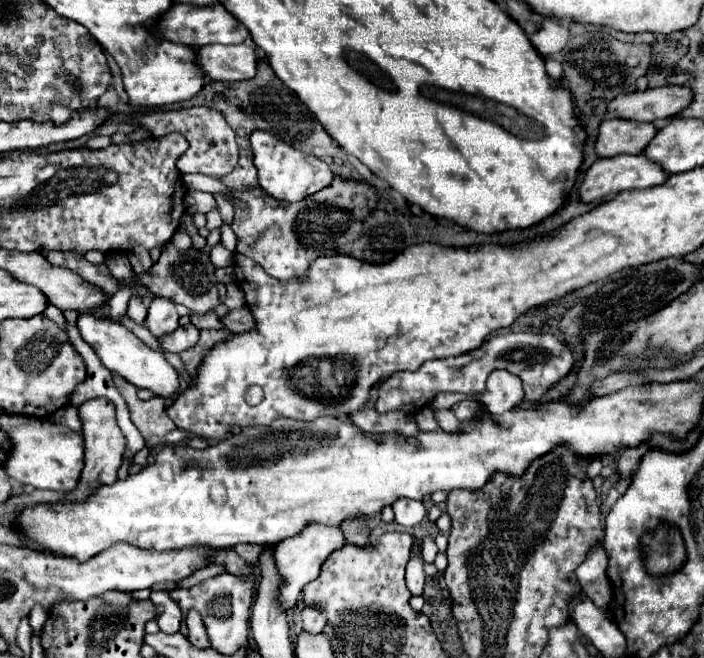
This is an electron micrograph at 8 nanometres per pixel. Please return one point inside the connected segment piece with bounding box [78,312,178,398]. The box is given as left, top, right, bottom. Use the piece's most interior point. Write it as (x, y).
(120, 350)

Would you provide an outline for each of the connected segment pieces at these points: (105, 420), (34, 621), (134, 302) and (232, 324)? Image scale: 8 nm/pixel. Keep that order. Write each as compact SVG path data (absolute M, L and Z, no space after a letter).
M94 398L84 402L78 408L78 416L82 420L82 436L84 436L84 446L86 446L86 456L84 456L84 470L80 484L74 492L66 496L68 502L80 502L86 500L98 486L102 484L114 484L116 482L116 472L122 464L122 454L126 448L126 438L120 432L116 424L116 414L114 414L114 404L106 398Z
M36 604L29 614L29 624L34 631L34 634L40 634L42 628L48 618L48 610Z
M132 296L130 298L130 304L128 304L128 316L134 320L134 322L138 322L138 324L142 324L144 322L144 316L146 316L146 300L142 298L142 296Z
M242 306L242 308L236 308L236 310L230 310L224 318L220 318L224 328L232 334L238 334L238 332L248 332L248 330L254 330L254 318L252 318L252 312Z

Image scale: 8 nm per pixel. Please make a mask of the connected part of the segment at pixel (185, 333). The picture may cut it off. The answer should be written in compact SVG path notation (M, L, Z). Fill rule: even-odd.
M192 324L178 326L176 332L170 332L170 336L164 336L164 340L160 340L160 346L164 352L180 354L198 342L198 334L198 328L194 328Z

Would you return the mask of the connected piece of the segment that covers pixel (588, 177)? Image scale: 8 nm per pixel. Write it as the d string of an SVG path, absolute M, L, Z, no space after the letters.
M638 154L638 156L614 156L614 158L604 158L604 160L596 160L584 174L584 180L578 188L578 196L582 204L600 204L602 200L610 200L616 194L624 192L624 190L640 190L640 188L648 188L648 186L658 186L666 180L668 176L662 172L662 168L654 162L650 162L646 156Z

